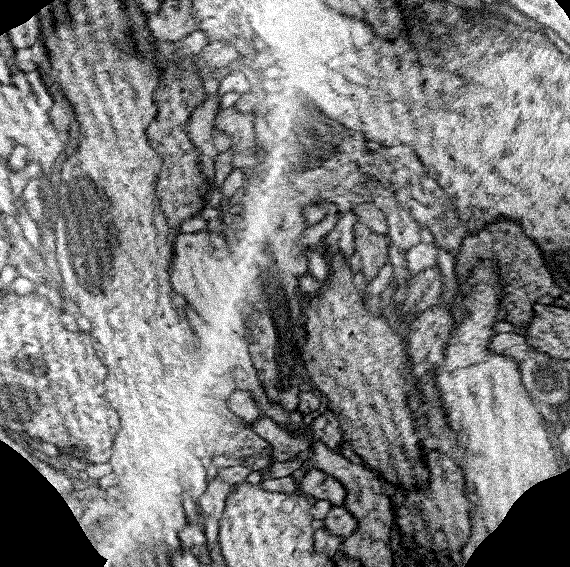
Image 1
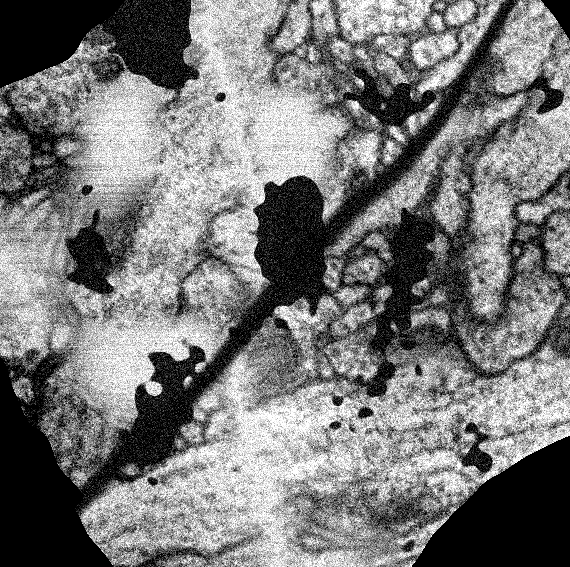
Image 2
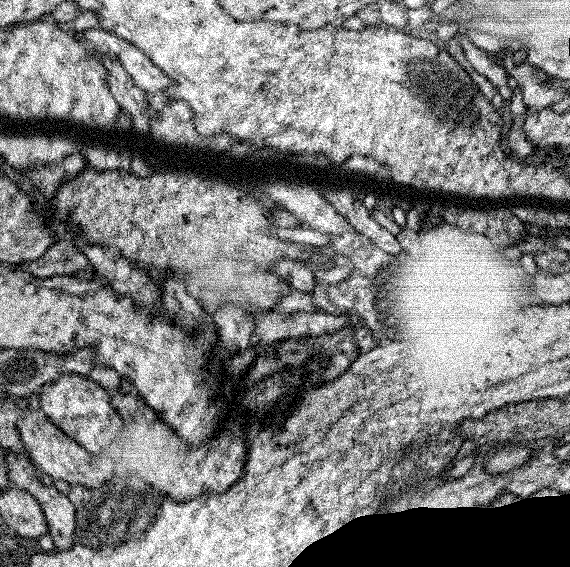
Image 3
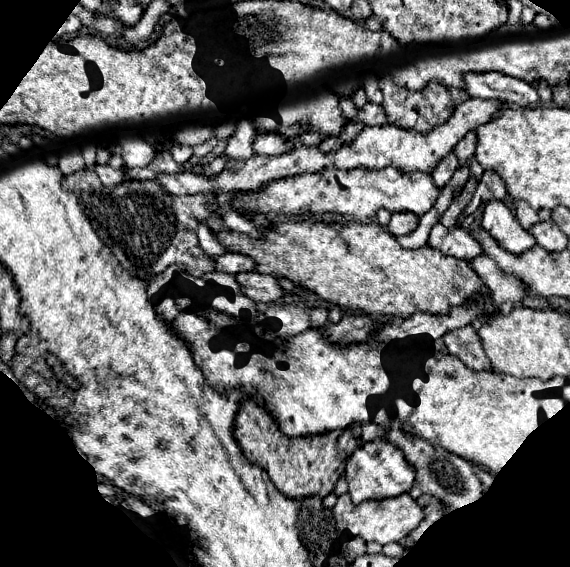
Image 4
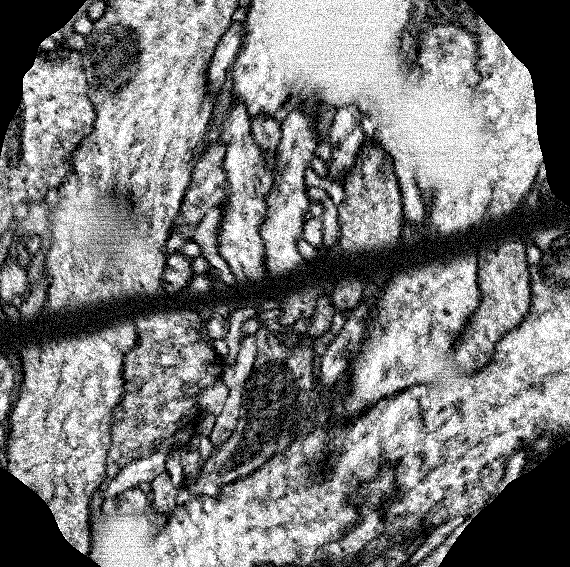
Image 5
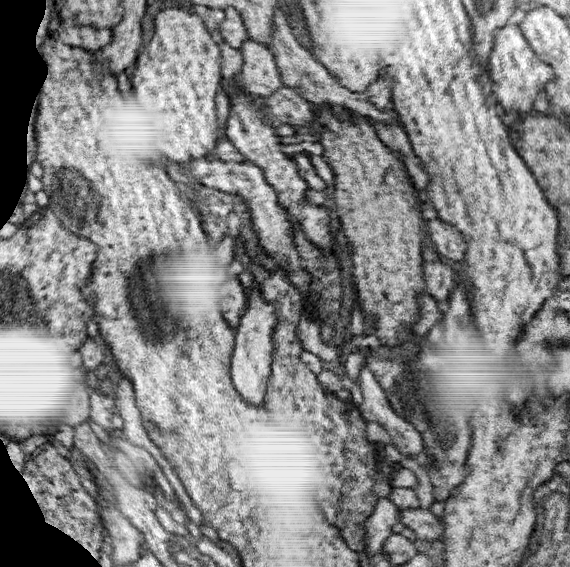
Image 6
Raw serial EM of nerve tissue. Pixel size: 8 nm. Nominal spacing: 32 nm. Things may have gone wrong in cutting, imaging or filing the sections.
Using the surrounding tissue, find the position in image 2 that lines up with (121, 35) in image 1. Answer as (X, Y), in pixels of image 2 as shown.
(101, 441)

